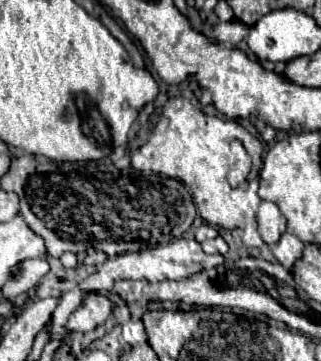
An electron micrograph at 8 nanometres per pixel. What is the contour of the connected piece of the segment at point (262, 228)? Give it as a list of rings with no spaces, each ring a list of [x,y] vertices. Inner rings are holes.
[[[261,202],[257,210],[259,234],[265,244],[275,244],[285,234],[285,218],[273,202]]]

